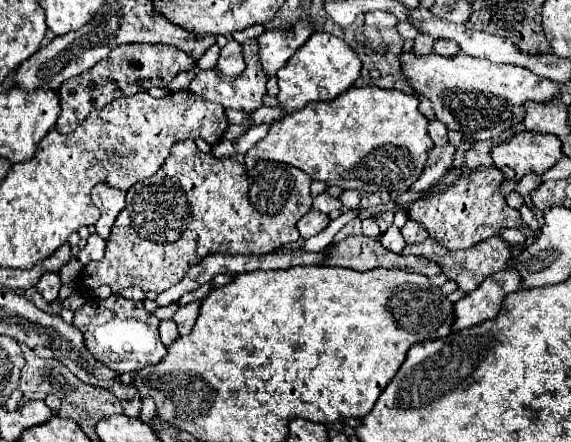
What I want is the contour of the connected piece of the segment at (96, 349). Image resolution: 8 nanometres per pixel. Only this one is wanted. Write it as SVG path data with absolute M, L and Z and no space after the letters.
M110 295L108 299L94 299L80 307L74 313L72 325L82 331L90 355L94 355L94 359L106 363L106 367L122 375L140 369L142 363L158 363L166 355L166 347L162 345L158 335L158 323L150 323L152 319L156 319L154 313L146 311L142 301L124 299L122 295Z

